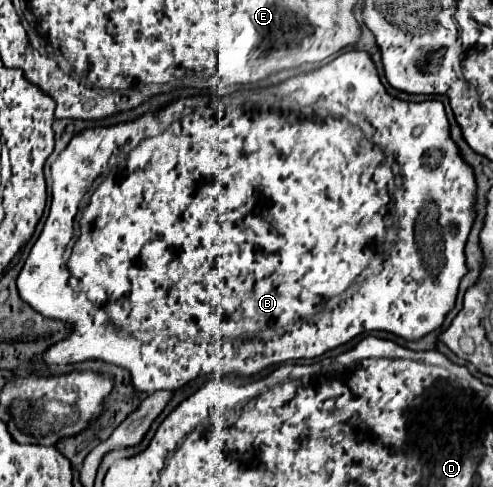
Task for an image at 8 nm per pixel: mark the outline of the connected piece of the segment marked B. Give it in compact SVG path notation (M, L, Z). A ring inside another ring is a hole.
M349 50L349 52L343 52L343 54L339 54L339 56L337 56L337 58L335 58L335 60L331 60L331 62L329 62L329 64L327 64L327 66L323 66L323 68L319 68L319 70L315 70L315 72L313 72L313 71L312 71L312 72L309 72L309 73L305 73L305 74L300 74L300 75L297 75L297 76L295 76L295 77L292 77L292 78L290 78L290 79L288 79L288 80L286 80L286 81L285 81L285 82L282 82L282 83L281 83L281 84L278 84L278 85L274 85L274 86L271 86L271 87L269 87L269 88L268 88L268 89L273 89L273 93L272 93L272 94L269 94L269 95L268 95L268 96L265 96L265 97L264 97L264 99L263 99L263 100L259 100L259 96L253 96L253 102L241 102L241 104L229 104L229 106L223 106L223 108L225 108L225 114L223 114L223 116L219 116L219 112L217 112L217 110L215 110L215 108L211 108L211 106L205 106L205 105L206 105L206 104L207 104L207 105L208 105L208 104L209 104L209 97L207 97L207 100L206 100L206 97L202 97L202 96L193 96L193 98L181 98L181 100L177 100L177 102L172 102L172 103L169 103L169 104L168 104L168 105L166 105L166 106L164 106L164 107L163 107L163 108L161 108L161 109L160 109L160 110L158 110L158 111L155 111L155 112L150 112L150 113L146 113L146 114L144 114L144 115L143 115L143 116L141 116L141 118L138 118L138 119L136 119L136 120L133 120L133 121L129 121L129 124L117 124L117 126L111 126L111 128L97 128L97 130L85 130L85 134L77 134L77 135L75 135L75 136L74 136L74 137L73 137L73 138L72 138L72 140L71 140L71 142L69 142L69 144L68 144L68 146L67 146L67 147L66 147L66 148L65 148L65 150L63 150L63 151L62 151L62 152L61 152L61 153L60 153L60 154L59 154L59 156L58 156L58 158L56 158L56 160L55 160L55 161L54 161L54 162L53 162L53 164L52 164L52 166L51 166L51 175L52 175L52 178L53 178L53 184L52 184L52 186L51 186L51 188L52 188L52 202L51 202L51 206L50 206L50 211L49 211L49 215L48 215L48 217L47 217L47 220L46 220L46 222L45 222L45 225L44 225L44 228L43 228L43 230L42 230L42 232L41 232L41 234L40 234L40 236L39 236L39 238L38 238L38 239L37 239L37 241L36 241L36 242L35 242L35 244L34 244L34 246L33 246L33 248L31 248L31 254L29 254L29 256L28 256L28 258L27 258L27 260L26 260L26 261L25 261L25 264L24 264L24 266L23 266L23 268L22 268L22 270L21 270L21 271L20 271L20 272L19 272L19 278L17 278L17 288L19 288L19 294L21 294L21 298L23 298L23 300L25 300L25 302L27 302L27 304L31 304L31 306L33 306L33 308L35 308L35 310L37 310L37 312L41 312L41 314L43 314L43 316L45 316L45 317L46 317L46 318L51 318L51 319L56 319L56 320L59 320L59 321L63 321L63 322L66 322L66 323L68 323L68 324L70 324L70 325L72 325L72 332L71 332L71 333L70 333L70 334L69 334L69 338L67 338L67 340L62 340L62 341L61 341L61 342L58 342L58 343L56 343L56 344L54 344L54 345L53 345L53 346L51 346L51 347L50 347L50 348L49 348L49 349L48 349L48 350L47 350L47 352L45 352L45 356L43 356L43 360L45 360L45 362L47 362L47 364L75 364L75 362L83 362L83 360L103 360L103 362L109 362L109 364L117 364L117 366L123 366L123 368L127 368L127 370L129 370L129 372L131 372L131 380L133 380L133 386L135 386L135 390L137 390L137 392L155 392L155 390L179 390L179 388L181 388L181 386L185 386L185 384L187 384L187 382L191 382L191 380L195 380L195 378L197 378L197 376L203 376L203 374L231 374L231 372L237 372L237 374L245 374L245 376L249 376L249 374L257 374L257 372L261 372L261 370L263 370L263 368L267 368L267 366L271 366L271 364L281 364L281 362L287 362L287 360L301 360L301 358L317 358L317 356L321 356L321 354L325 354L325 352L327 352L327 350L333 350L333 348L337 348L337 346L339 346L339 344L345 344L345 342L349 342L349 340L353 340L353 338L355 338L355 336L359 336L359 334L363 334L363 332L371 332L371 330L385 330L385 332L391 332L391 334L395 334L395 336L401 336L401 338L405 338L405 340L417 340L417 338L422 338L422 337L424 337L424 336L425 336L425 335L427 335L427 334L429 334L429 332L433 332L433 330L437 330L437 328L439 328L439 326L441 326L441 324L443 324L443 318L445 318L445 314L447 314L447 312L449 312L449 310L451 310L451 308L453 308L453 304L455 304L455 298L457 298L457 288L459 288L459 282L461 282L461 278L463 278L463 276L465 276L465 272L467 272L467 266L465 266L465 254L463 254L463 248L465 248L465 240L467 240L467 236L469 236L469 230L471 230L471 226L473 226L473 218L475 218L475 212L473 212L473 204L475 204L475 190L477 190L477 186L475 186L475 176L473 176L473 170L471 170L471 168L469 168L469 166L467 166L467 164L465 164L465 162L463 162L463 158L461 158L461 156L459 156L459 150L457 150L457 146L455 146L455 144L453 144L453 140L451 140L451 138L449 138L449 122L447 122L447 116L445 116L445 108L443 108L443 104L441 104L441 102L439 102L439 100L427 100L427 102L403 102L403 100L395 100L395 98L393 98L393 96L389 96L389 94L387 94L387 92L385 92L385 88L383 88L383 84L381 84L381 80L379 80L379 74L377 74L377 70L375 70L375 64L373 64L373 60L371 60L371 58L369 58L369 54L367 54L367 52L359 52L359 50ZM353 124L355 124L355 125L358 125L358 126L359 126L359 127L360 127L360 129L361 129L361 130L362 130L362 131L371 131L371 130L372 130L372 131L373 131L373 135L372 135L372 138L371 138L371 139L370 139L370 142L369 142L369 140L367 140L367 138L365 138L365 136L363 136L363 132L361 132L361 130L359 130L359 128L357 128L357 126L353 126ZM377 146L380 146L380 147L381 147L381 148L383 148L383 150L384 150L384 152L385 152L385 153L386 153L386 154L387 154L387 155L395 155L395 163L394 163L394 164L393 164L393 165L392 165L392 169L393 169L393 171L394 171L394 173L395 173L395 174L396 174L396 175L395 175L395 176L396 176L396 177L397 177L397 185L396 185L396 189L395 189L395 190L394 190L394 191L391 191L391 190L393 190L393 188L395 188L395 180L393 180L393 172L391 172L391 168L387 168L387 166L385 166L385 154L383 154L383 152L381 152L381 150L379 150L379 148L377 148ZM82 202L83 202L83 216L81 216L81 222L79 222L79 236L77 236L77 242L75 242L75 246L73 246L73 254L71 254L71 258L69 258L69 268L71 268L71 272L73 272L73 276L75 276L75 278L73 278L73 276L71 276L71 274L70 274L70 272L69 272L69 270L65 270L65 266L67 266L67 264L65 264L65 258L63 258L63 254L65 254L65 250L67 250L67 245L68 245L68 243L69 243L69 242L70 242L70 241L71 241L71 240L72 240L72 239L73 239L73 232L74 232L74 230L75 230L75 226L74 226L74 218L75 218L75 216L76 216L76 215L77 215L77 213L78 213L78 212L79 212L79 210L80 210L80 208L81 208L81 203L82 203ZM387 214L388 214L388 216L389 216L389 215L393 215L393 216L395 216L395 226L394 226L394 227L393 227L393 228L391 228L391 229L390 229L390 230L389 230L389 231L388 231L388 233L387 233L387 234L386 234L386 236L385 236L385 232L387 232L387 228L389 228L389 222L391 222L391 220L385 220L385 216L387 216ZM388 237L397 237L397 240L396 240L396 242L395 242L395 246L393 246L393 248L391 248L391 250L389 250L389 256L387 256L387 258L385 258L385 260L383 260L383 268L381 268L381 272L379 272L379 274L377 274L377 276L369 276L369 278L365 278L365 280L361 280L361 282L355 282L355 278L357 278L357 276L359 276L359 274L361 274L361 270L363 270L363 268L365 268L365 266L367 266L367 264L369 264L369 262L371 262L371 260L373 260L373 256L375 256L375 250L377 250L377 244L379 244L379 242L381 242L381 240L383 240L383 238L384 238L384 240L385 240L385 241L386 241L386 240L388 240ZM347 288L349 288L349 290L351 290L351 296L349 296L349 298L345 298L345 300L341 300L341 304L337 304L337 306L333 306L333 310L325 310L325 302L327 302L327 300L329 300L329 298L333 298L333 296L337 296L337 294L343 294L343 292L345 292L345 290L347 290Z

